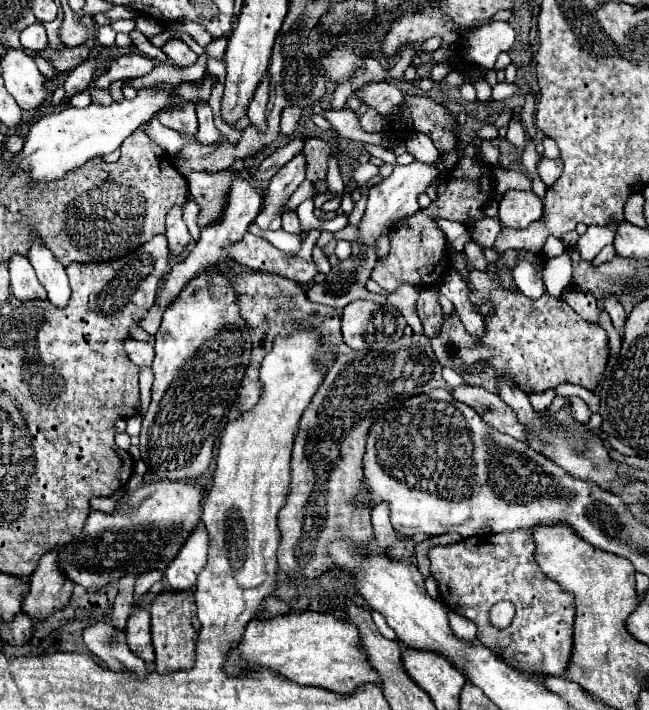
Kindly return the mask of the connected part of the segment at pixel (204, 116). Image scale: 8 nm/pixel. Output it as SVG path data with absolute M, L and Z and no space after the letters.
M197 103L197 119L199 119L199 131L195 133L197 141L201 145L211 145L211 143L217 143L221 133L217 131L217 127L213 125L213 113L211 113L211 107L207 103Z

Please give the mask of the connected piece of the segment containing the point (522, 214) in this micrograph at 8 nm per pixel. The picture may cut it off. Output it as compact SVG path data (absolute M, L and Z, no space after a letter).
M507 191L499 203L499 219L507 227L525 229L543 213L543 203L533 191Z

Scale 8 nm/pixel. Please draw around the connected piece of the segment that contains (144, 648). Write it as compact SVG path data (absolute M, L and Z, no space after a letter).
M135 605L127 621L127 643L131 651L143 661L155 661L155 651L151 643L151 615L147 609Z

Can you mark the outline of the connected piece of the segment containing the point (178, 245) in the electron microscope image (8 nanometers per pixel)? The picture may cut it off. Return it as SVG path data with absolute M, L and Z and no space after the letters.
M173 207L167 213L167 231L165 231L165 237L169 239L169 249L175 255L179 255L185 249L185 245L189 243L189 239L191 239L189 231L187 231L187 225L181 219L181 213L183 213L183 207Z

